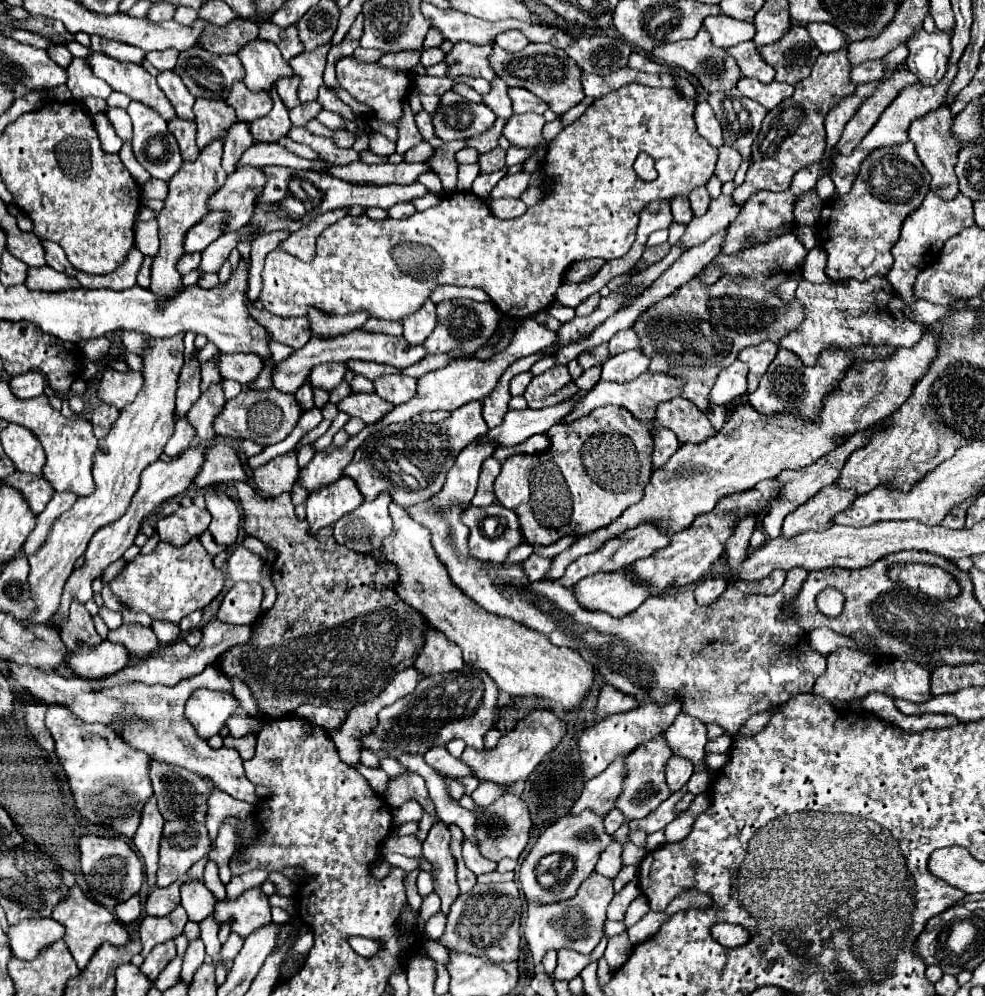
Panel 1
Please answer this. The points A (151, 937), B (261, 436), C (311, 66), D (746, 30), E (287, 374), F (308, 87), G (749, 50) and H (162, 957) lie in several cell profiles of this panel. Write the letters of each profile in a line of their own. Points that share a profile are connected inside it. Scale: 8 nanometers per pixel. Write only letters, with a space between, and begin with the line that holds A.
A
B
C F
D
E
G
H

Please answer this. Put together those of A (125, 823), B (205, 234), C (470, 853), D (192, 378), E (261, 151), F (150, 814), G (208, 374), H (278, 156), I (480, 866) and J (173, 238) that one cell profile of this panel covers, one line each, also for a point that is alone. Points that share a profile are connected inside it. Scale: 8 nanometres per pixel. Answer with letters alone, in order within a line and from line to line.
A
B
C I
D
E H
F
G
J

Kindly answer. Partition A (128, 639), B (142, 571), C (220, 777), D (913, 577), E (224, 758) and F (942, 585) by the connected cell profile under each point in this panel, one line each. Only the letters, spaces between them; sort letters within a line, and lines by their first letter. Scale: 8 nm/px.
A
B
C E
D F

